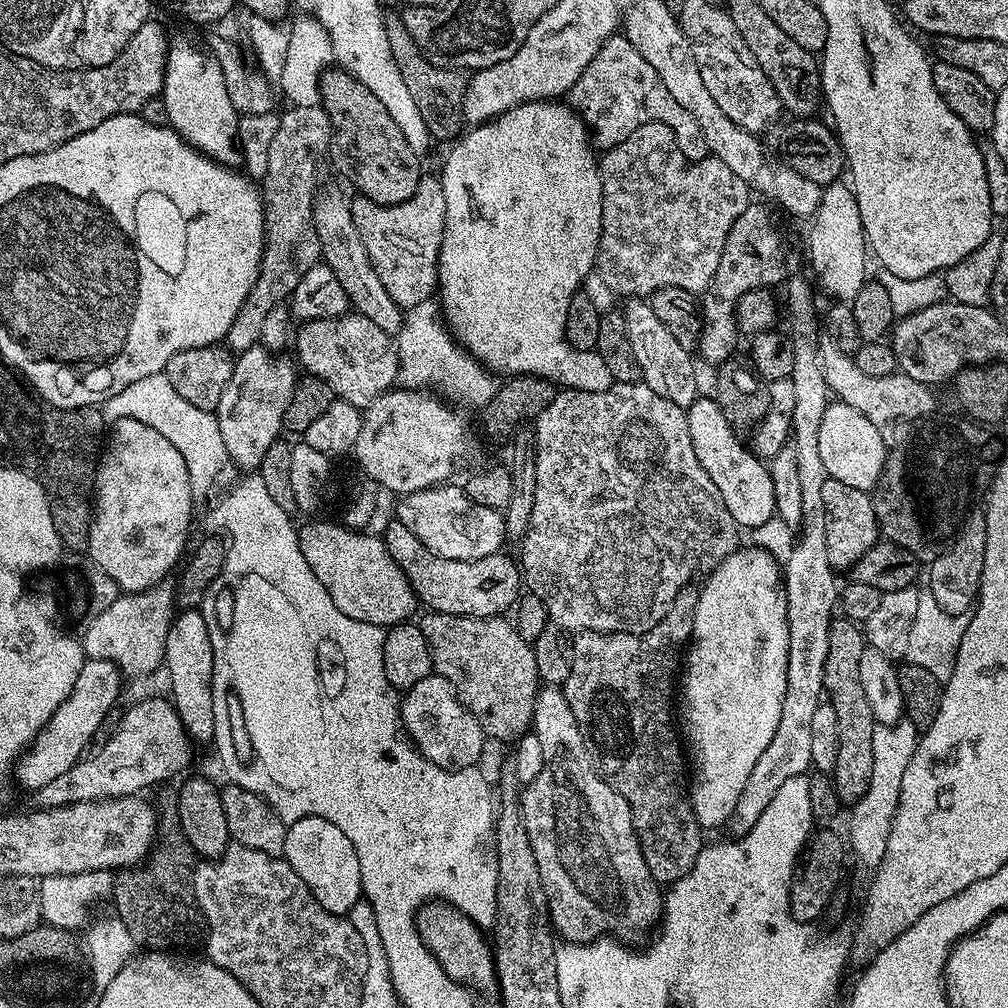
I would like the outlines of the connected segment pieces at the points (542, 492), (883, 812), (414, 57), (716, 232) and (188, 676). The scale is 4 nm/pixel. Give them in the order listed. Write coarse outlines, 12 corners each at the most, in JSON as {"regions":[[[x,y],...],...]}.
{"regions":[[[643,382],[535,417],[518,563],[569,633],[649,632],[741,529]],[[907,718],[876,731],[864,797],[850,808],[857,858],[875,869],[910,766]],[[399,15],[390,54],[437,141],[462,128],[465,73],[429,64]],[[662,122],[599,157],[595,271],[707,289],[750,189]],[[203,611],[166,634],[170,701],[193,741],[214,737],[214,650]]]}

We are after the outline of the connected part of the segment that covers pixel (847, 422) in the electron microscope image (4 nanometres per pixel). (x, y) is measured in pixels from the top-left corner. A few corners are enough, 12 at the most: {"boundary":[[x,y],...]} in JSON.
{"boundary":[[829,403],[818,450],[831,479],[871,493],[885,433],[852,404]]}

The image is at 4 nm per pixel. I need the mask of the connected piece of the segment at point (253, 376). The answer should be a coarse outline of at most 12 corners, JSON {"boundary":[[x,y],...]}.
{"boundary":[[263,346],[235,357],[214,409],[229,461],[256,470],[298,379]]}

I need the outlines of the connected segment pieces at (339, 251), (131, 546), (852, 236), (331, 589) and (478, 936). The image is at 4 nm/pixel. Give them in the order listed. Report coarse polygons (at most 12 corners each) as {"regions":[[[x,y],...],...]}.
{"regions":[[[338,185],[316,189],[320,259],[355,315],[395,337],[390,298]],[[134,418],[96,465],[88,547],[121,593],[167,581],[194,481]],[[842,180],[811,219],[815,283],[850,302],[866,282],[867,240]],[[299,529],[302,558],[346,618],[403,624],[416,592],[383,539]],[[429,902],[416,929],[445,976],[469,990],[496,984],[479,924]]]}

